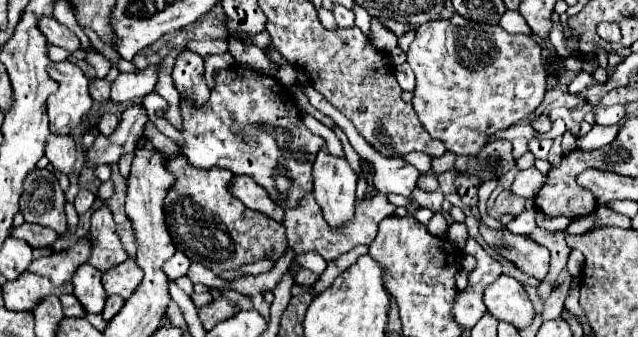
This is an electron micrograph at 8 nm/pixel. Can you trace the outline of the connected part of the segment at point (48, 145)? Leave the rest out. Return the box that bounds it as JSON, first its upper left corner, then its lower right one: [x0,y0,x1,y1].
[45,134,77,174]

